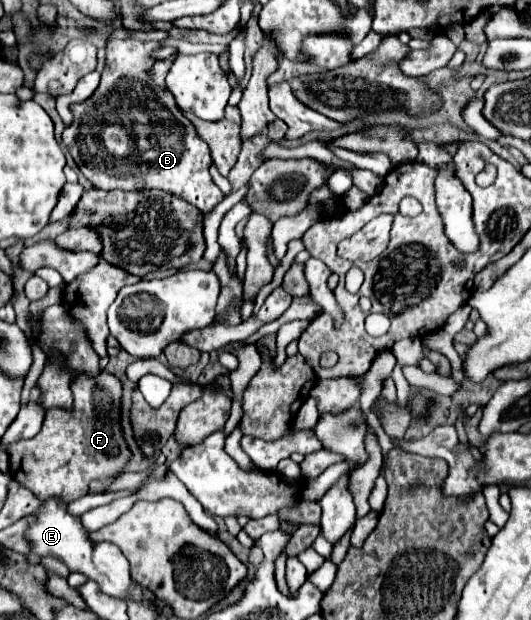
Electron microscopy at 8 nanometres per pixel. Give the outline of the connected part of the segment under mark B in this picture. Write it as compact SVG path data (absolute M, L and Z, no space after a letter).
M110 41L106 45L108 57L102 71L102 81L90 99L70 105L74 121L64 129L62 141L86 179L98 189L164 189L196 205L202 213L210 213L224 199L224 193L212 181L208 145L198 137L194 125L178 109L174 97L158 87L150 77L150 69L156 63L152 51L160 47L160 41Z

